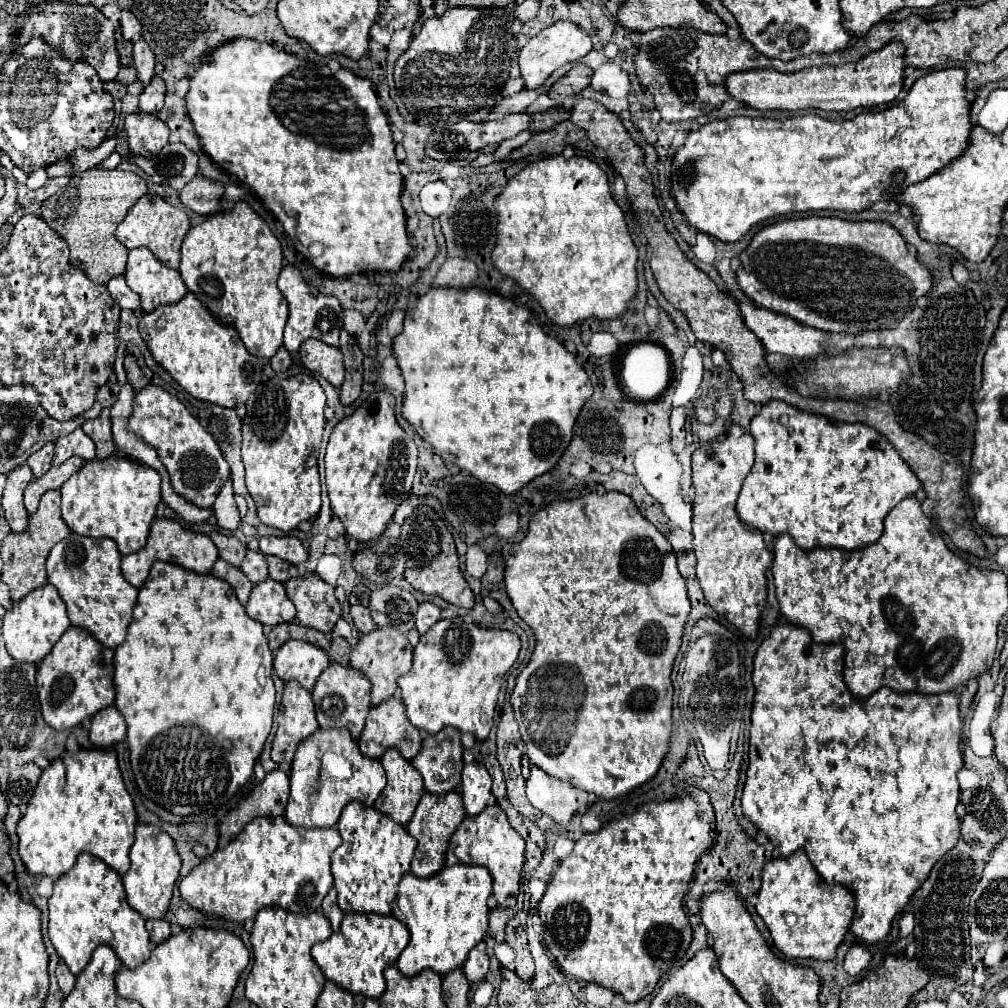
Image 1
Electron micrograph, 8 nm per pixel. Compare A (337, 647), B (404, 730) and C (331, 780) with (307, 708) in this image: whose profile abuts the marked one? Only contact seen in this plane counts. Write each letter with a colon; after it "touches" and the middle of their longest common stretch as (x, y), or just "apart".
A: apart
B: apart
C: touches (298, 745)

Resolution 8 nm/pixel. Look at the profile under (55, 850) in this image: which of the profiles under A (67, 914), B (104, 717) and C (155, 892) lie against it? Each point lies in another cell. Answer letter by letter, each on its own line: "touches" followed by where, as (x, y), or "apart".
A: touches (97, 857)
B: touches (103, 748)
C: touches (130, 849)

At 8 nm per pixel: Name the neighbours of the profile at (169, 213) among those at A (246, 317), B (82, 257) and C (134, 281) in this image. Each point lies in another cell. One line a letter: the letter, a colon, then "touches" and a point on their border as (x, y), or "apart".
A: touches (181, 246)
B: touches (122, 220)
C: touches (154, 256)

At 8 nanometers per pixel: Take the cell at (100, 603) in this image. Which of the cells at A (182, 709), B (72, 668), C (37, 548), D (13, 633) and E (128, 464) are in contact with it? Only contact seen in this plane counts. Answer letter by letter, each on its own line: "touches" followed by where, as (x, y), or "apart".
A: touches (130, 621)
B: touches (93, 636)
C: touches (48, 555)
D: touches (62, 600)
E: touches (99, 537)

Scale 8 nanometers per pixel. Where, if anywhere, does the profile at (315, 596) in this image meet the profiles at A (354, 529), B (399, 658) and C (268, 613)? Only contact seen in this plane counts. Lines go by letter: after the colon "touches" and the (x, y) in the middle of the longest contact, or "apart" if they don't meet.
A: apart
B: apart
C: touches (290, 600)

